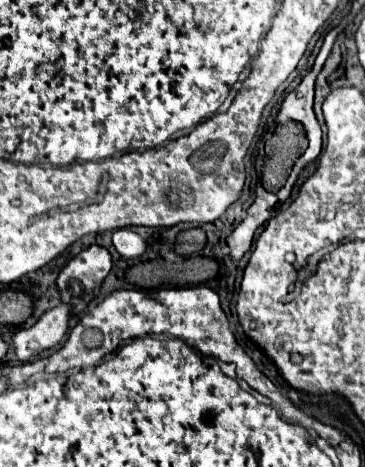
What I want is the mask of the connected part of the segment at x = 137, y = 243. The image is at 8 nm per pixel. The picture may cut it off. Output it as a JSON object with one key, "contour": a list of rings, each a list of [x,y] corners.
{"contour":[[[129,228],[113,232],[113,246],[126,260],[141,256],[147,250],[147,242]]]}

